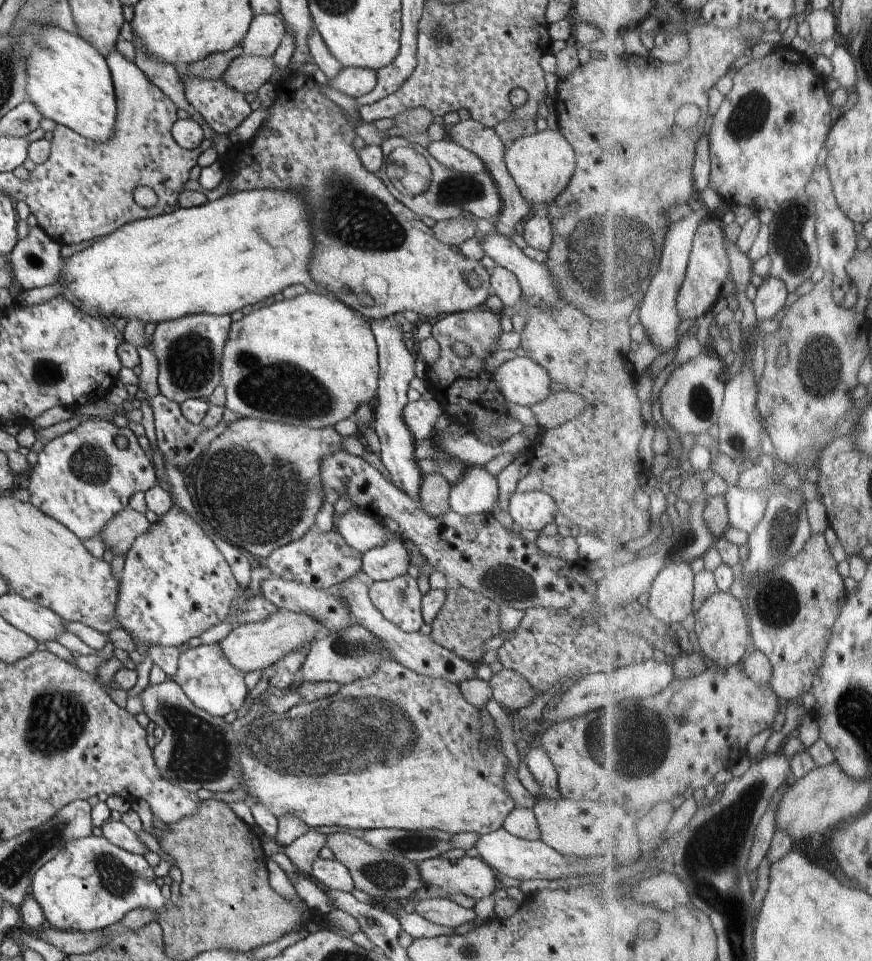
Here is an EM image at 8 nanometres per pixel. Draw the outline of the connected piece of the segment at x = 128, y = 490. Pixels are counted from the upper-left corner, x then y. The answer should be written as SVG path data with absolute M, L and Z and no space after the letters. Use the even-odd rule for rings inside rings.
M86 418L72 431L47 442L38 453L38 462L28 474L28 479L28 490L32 495L28 502L61 522L81 541L96 536L116 513L128 506L132 494L146 492L158 484L153 462L140 447L134 432L128 427L117 427L107 418ZM118 436L128 440L128 447L116 446L114 440Z

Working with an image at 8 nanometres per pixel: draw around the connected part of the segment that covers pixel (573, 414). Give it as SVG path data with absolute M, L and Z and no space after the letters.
M572 390L550 393L547 399L530 407L538 425L545 430L556 428L576 418L585 407L582 394Z

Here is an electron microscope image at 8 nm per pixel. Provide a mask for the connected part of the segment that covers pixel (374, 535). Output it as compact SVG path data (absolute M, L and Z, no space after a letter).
M340 507L334 514L333 524L342 538L362 554L382 544L392 535L383 522L354 507Z

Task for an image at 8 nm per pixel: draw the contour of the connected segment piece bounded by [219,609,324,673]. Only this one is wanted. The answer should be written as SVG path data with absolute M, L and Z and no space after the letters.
M278 609L275 613L253 623L236 624L230 634L219 643L226 658L243 673L262 672L292 651L298 651L314 642L316 632L324 624L312 615Z

